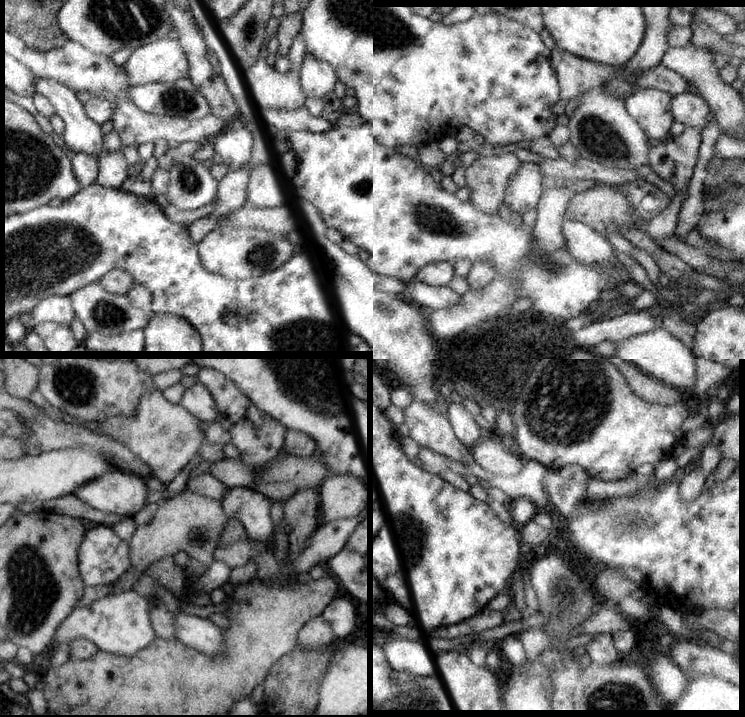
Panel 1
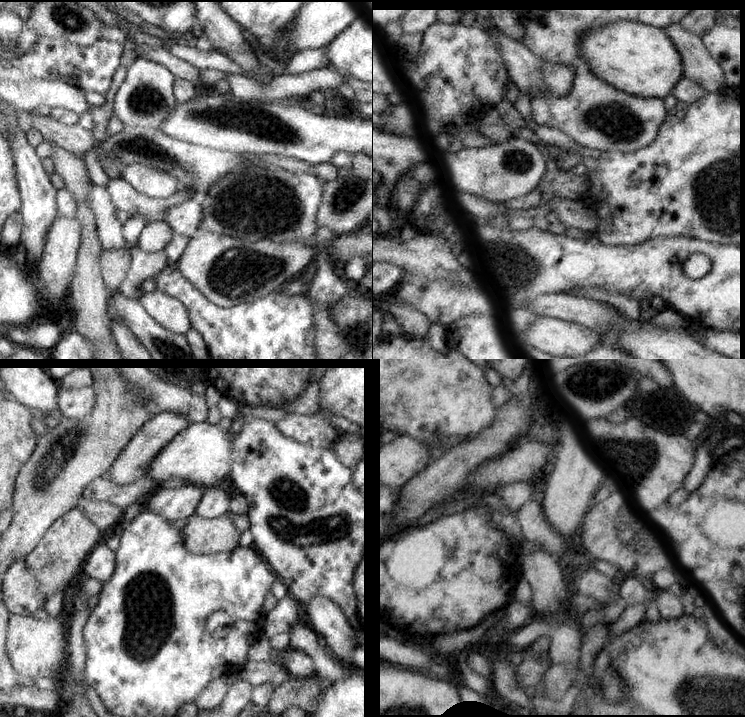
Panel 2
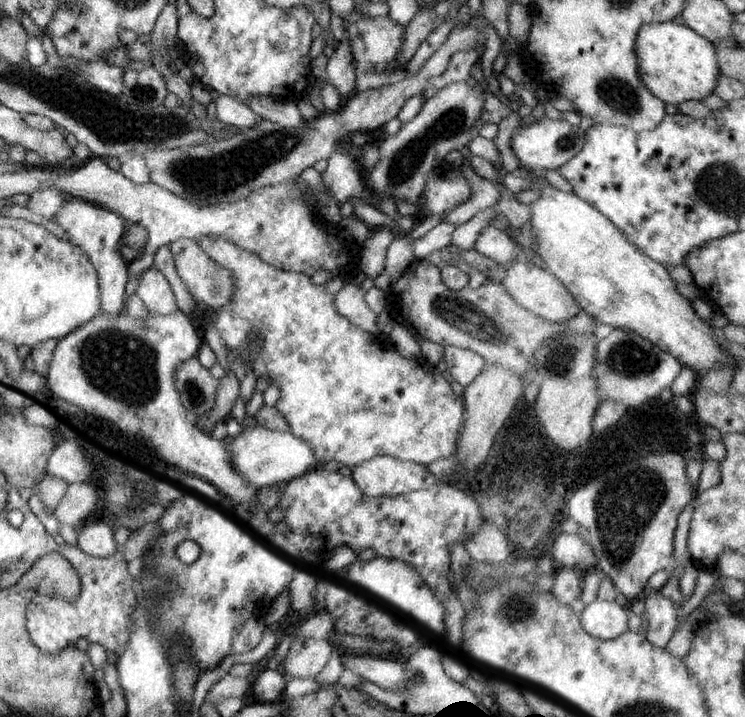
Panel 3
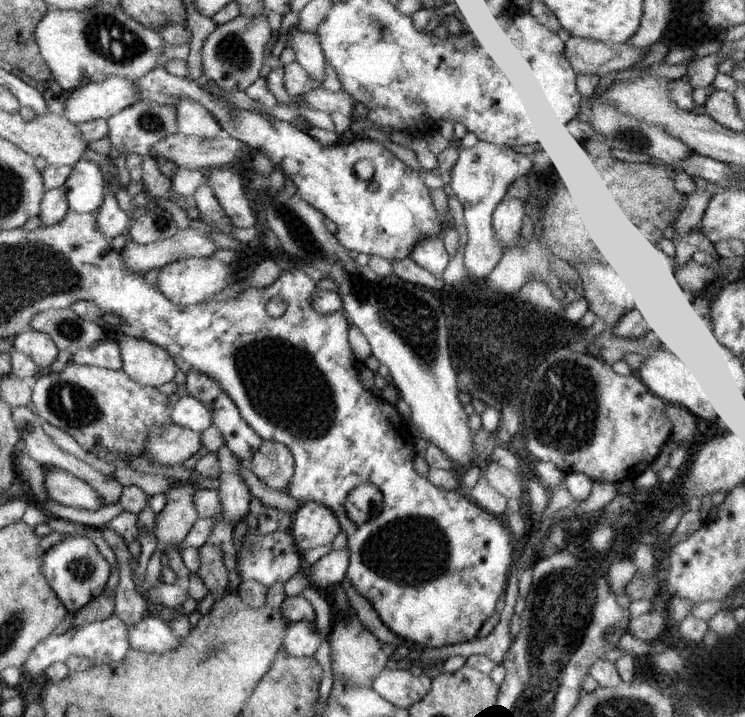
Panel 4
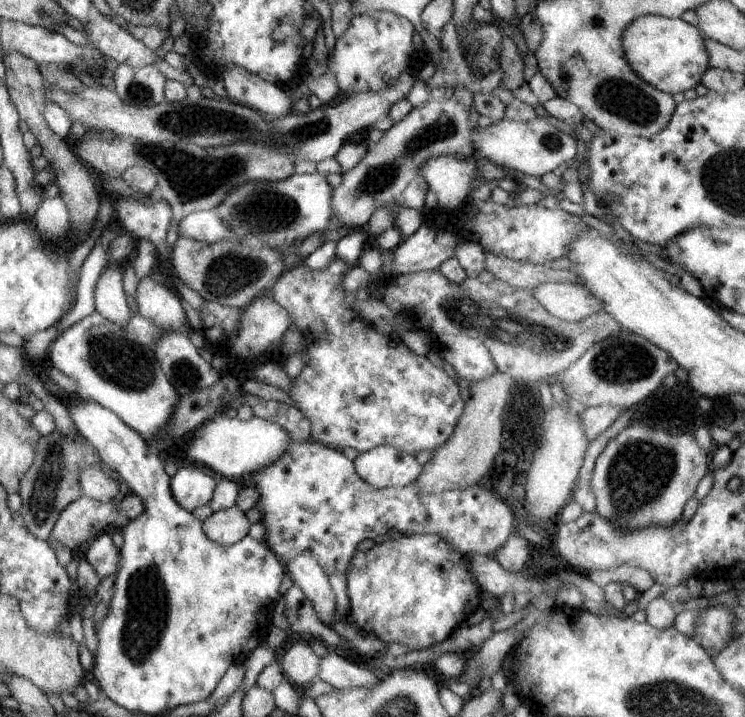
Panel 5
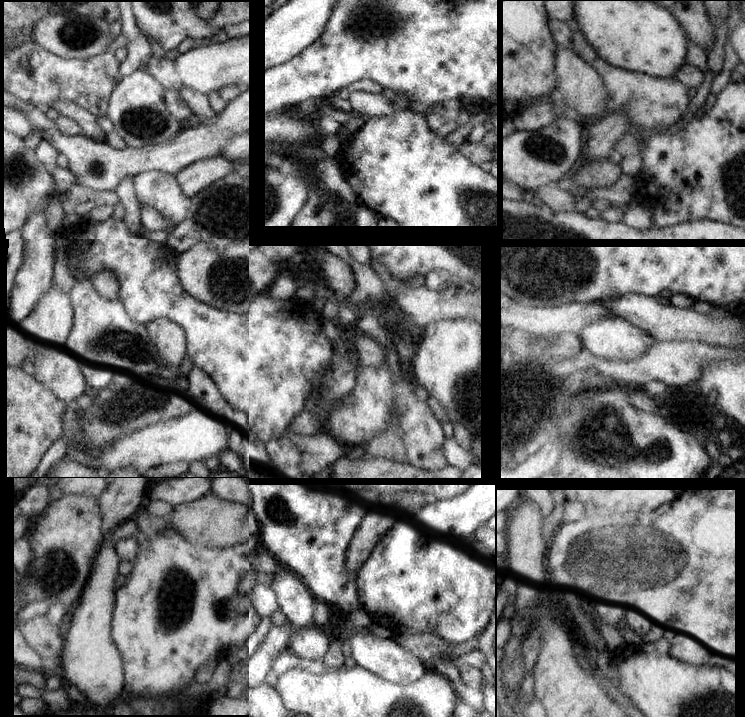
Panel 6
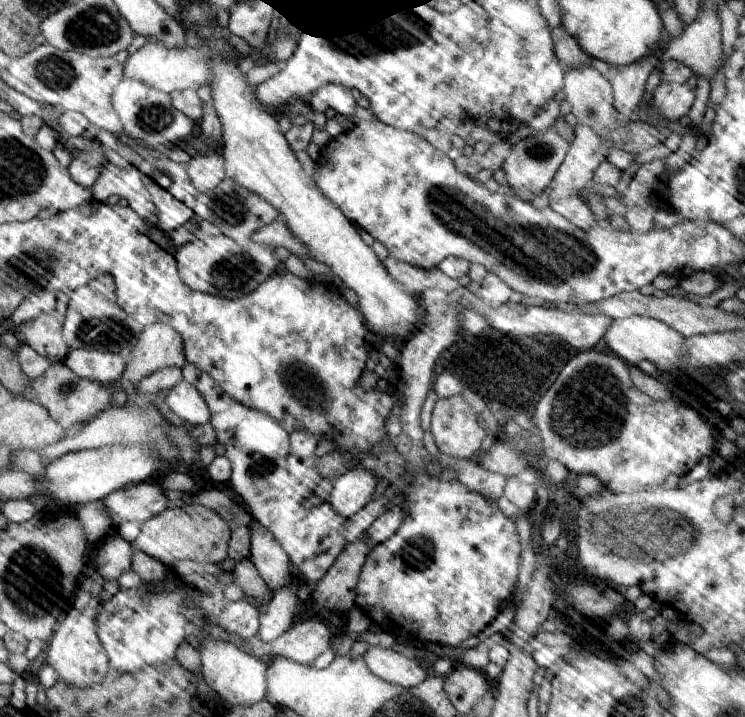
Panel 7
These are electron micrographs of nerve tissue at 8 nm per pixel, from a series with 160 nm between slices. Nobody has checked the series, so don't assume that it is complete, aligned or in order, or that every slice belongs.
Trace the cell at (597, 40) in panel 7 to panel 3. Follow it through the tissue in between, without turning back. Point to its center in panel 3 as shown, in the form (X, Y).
(675, 64)

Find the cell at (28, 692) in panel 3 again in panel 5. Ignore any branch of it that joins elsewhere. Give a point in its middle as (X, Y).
(5, 644)

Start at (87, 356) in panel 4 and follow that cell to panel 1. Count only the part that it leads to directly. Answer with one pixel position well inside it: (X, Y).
(132, 344)

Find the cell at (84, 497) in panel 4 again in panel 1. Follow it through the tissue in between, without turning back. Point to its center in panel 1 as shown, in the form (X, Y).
(117, 493)

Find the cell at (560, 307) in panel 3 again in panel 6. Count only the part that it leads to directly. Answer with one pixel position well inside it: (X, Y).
(616, 339)

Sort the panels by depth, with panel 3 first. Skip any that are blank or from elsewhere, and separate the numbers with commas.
3, 5, 2, 6, 7, 1, 4

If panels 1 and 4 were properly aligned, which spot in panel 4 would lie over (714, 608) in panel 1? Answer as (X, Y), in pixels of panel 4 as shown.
(718, 620)

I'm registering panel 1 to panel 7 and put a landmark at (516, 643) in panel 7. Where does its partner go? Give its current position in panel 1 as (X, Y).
(498, 640)

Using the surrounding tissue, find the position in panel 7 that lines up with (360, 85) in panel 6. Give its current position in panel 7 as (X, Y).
(346, 95)

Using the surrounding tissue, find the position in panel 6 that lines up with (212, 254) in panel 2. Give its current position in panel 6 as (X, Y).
(209, 261)

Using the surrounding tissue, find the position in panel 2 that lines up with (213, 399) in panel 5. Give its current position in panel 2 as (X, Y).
(212, 403)

